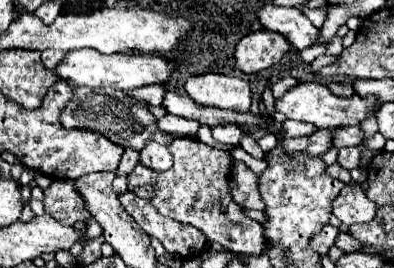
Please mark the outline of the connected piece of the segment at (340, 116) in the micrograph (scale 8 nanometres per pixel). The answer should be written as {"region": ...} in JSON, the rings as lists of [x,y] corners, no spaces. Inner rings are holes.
{"region":[[[300,83],[288,89],[280,99],[274,101],[276,111],[284,113],[288,119],[312,123],[316,129],[336,129],[336,127],[350,127],[358,125],[362,119],[372,115],[374,111],[374,97],[358,97],[356,93],[352,99],[342,99],[330,93],[328,87],[320,83]]]}

